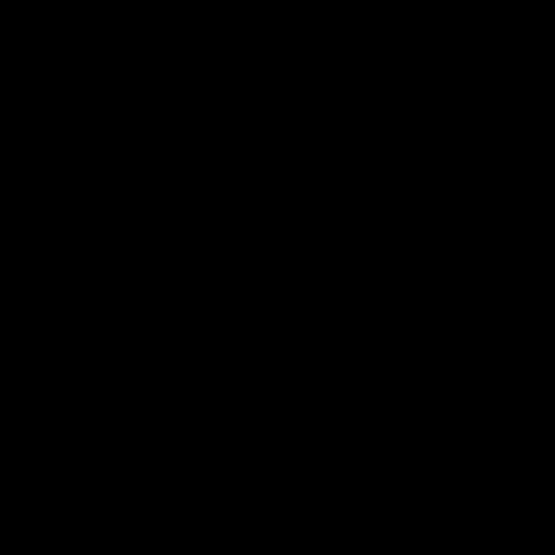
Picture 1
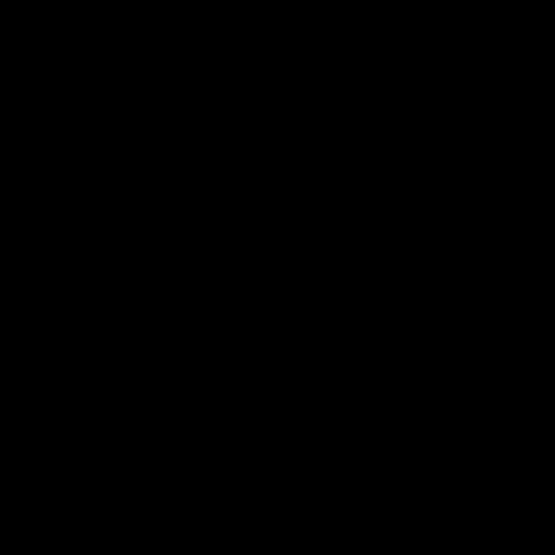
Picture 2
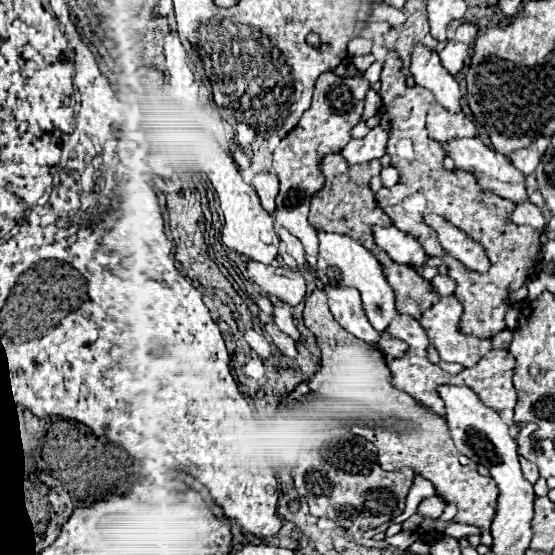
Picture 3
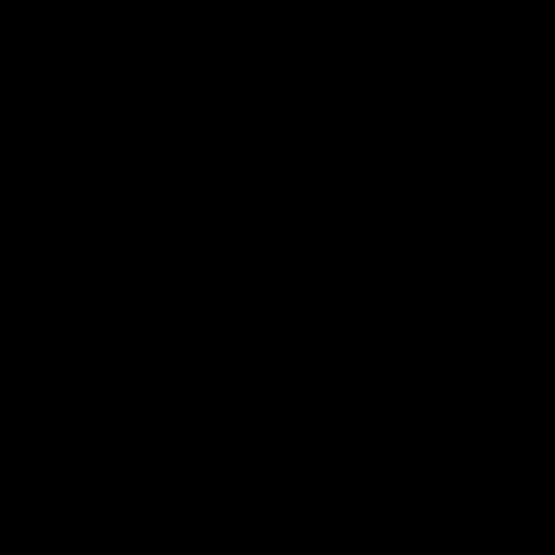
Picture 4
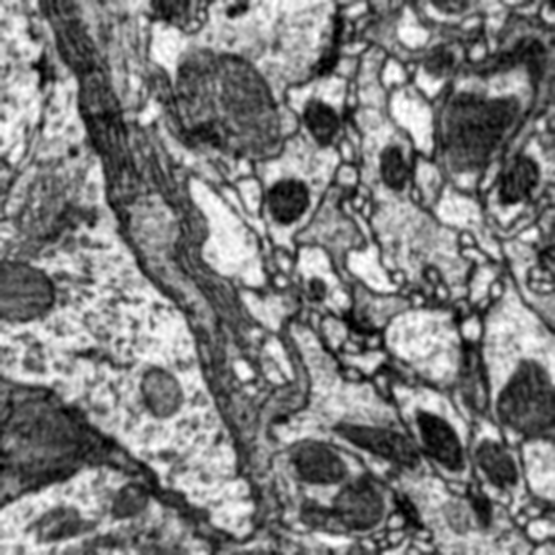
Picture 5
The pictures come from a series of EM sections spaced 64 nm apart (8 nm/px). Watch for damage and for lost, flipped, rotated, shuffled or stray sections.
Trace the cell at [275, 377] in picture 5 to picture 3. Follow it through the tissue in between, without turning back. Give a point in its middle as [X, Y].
[287, 345]

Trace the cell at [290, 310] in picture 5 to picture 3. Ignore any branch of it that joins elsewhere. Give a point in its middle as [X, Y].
[290, 286]

